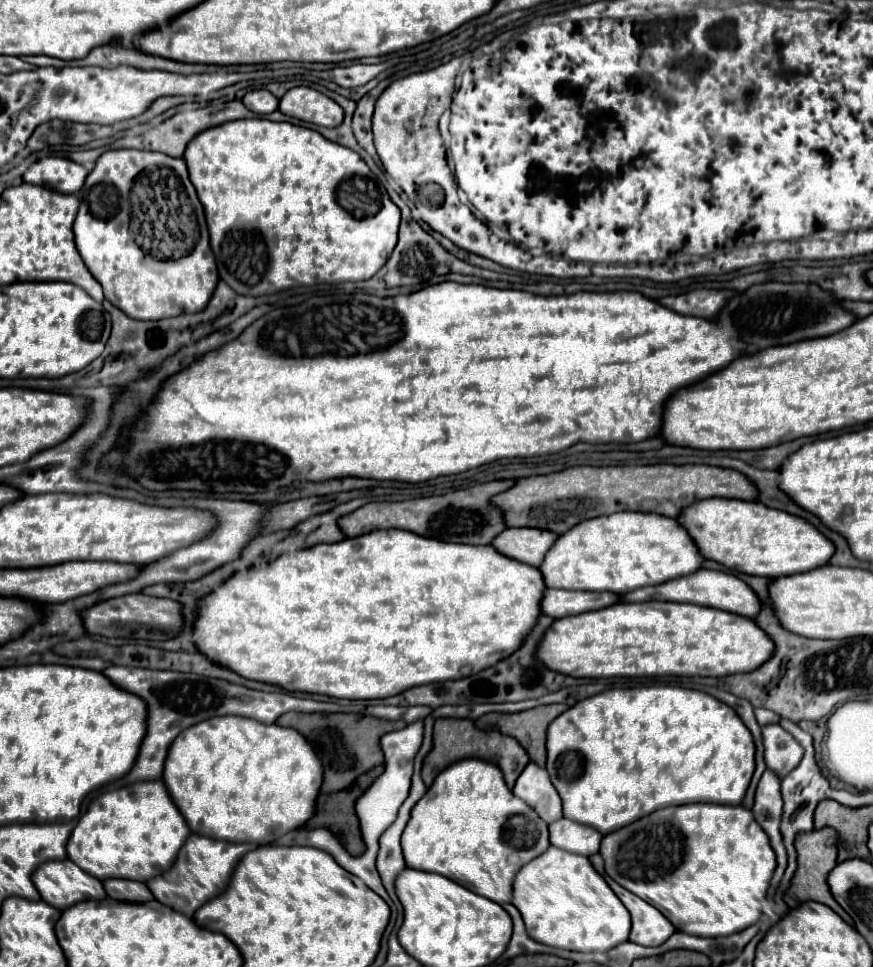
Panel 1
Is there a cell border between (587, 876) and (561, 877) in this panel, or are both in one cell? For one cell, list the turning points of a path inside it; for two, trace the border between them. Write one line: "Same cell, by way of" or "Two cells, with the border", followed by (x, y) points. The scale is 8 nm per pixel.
Same cell, by way of (572, 877)

